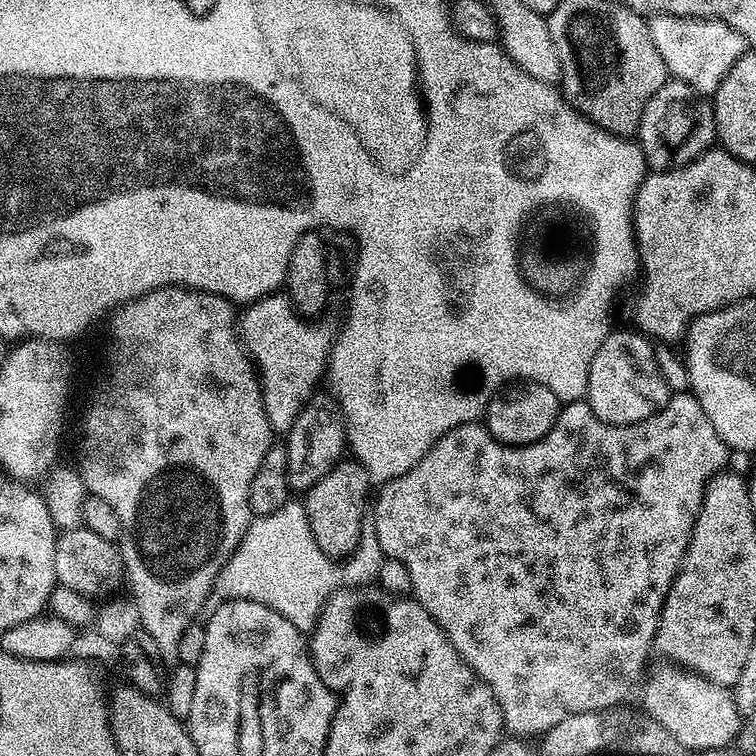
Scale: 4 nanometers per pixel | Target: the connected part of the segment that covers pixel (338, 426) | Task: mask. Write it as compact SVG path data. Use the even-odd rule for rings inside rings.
M313 395L304 405L304 409L294 418L294 426L286 433L283 441L286 450L286 470L288 471L288 487L293 493L307 493L330 470L340 463L346 452L346 437L344 434L344 416L340 406L331 395Z

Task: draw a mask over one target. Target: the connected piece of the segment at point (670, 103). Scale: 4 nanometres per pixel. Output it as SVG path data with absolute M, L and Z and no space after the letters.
M670 78L662 90L646 102L646 110L642 110L638 143L645 165L658 172L681 168L697 160L717 143L716 119L711 103L686 82Z

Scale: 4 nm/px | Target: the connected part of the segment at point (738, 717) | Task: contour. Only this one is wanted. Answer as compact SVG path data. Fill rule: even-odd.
M664 667L668 668L649 671L642 680L644 708L648 711L645 713L650 719L674 735L692 754L735 745L736 735L742 732L742 714L732 696L732 688L710 682L686 668Z

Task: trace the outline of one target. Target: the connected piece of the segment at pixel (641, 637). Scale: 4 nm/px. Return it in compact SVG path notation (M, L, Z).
M687 391L669 395L661 412L637 424L607 424L594 414L594 410L590 410L587 399L576 400L561 407L551 430L533 444L503 444L501 440L494 439L480 422L450 430L420 459L418 466L379 485L380 493L377 496L375 493L374 507L370 512L370 528L376 531L375 547L381 548L387 559L397 560L406 566L414 599L424 607L426 614L430 614L430 618L434 618L434 622L438 622L454 650L458 650L474 674L490 686L504 716L505 733L516 738L540 738L564 718L612 710L608 708L622 703L631 694L632 687L635 684L637 687L645 671L648 652L650 656L654 648L656 627L666 594L684 563L692 527L704 501L704 488L712 476L725 471L729 453L728 445L718 438L718 430L710 426L706 410L702 410L696 397Z

